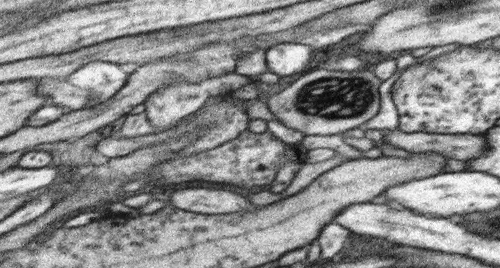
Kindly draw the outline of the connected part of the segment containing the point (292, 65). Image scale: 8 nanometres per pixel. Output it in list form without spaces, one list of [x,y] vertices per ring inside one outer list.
[[[278,44],[267,53],[269,68],[271,72],[282,77],[304,72],[310,64],[314,64],[315,50],[314,47],[304,44]]]

